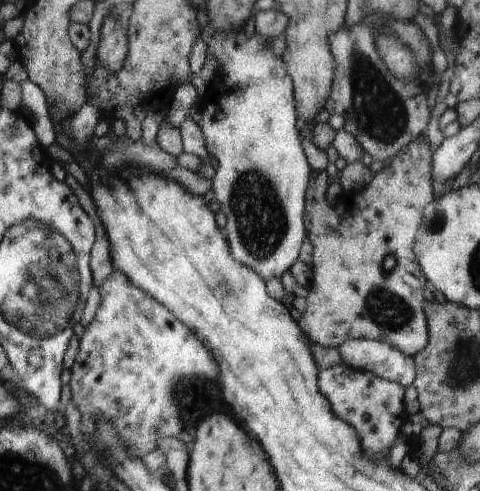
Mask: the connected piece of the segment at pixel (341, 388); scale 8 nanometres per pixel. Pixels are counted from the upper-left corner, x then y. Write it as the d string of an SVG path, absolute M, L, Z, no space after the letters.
M341 362L332 368L319 369L318 388L332 406L332 412L356 430L360 448L368 458L388 457L390 448L402 436L402 428L408 422L409 413L404 406L404 386Z

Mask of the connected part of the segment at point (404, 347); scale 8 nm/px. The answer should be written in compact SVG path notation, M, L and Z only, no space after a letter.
M420 137L410 142L385 163L380 172L375 173L366 192L366 206L362 206L362 210L356 204L332 208L326 202L330 178L326 171L317 171L318 175L306 191L304 212L306 236L313 246L313 277L306 286L306 306L298 322L310 342L326 348L338 348L346 340L372 339L388 342L410 357L424 350L429 339L422 296L426 276L412 252L412 246L422 222L422 212L435 198L431 178L432 161L433 153L427 138Z

